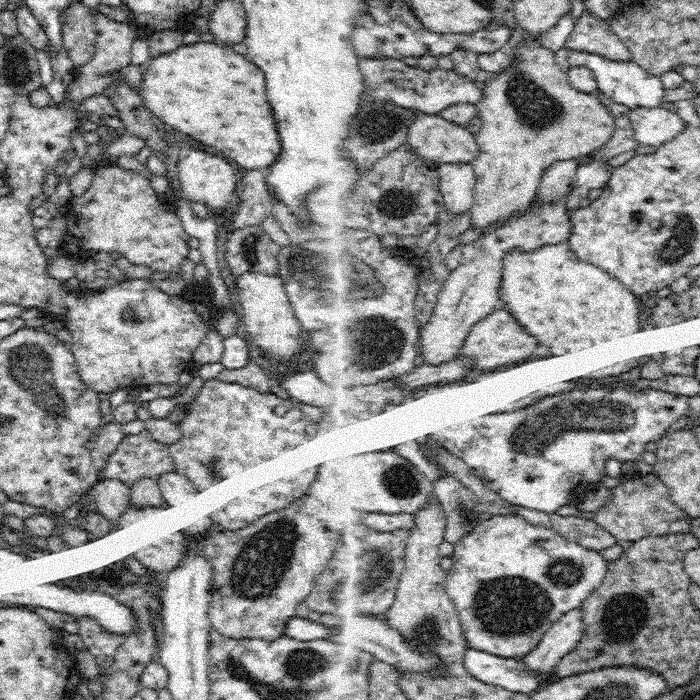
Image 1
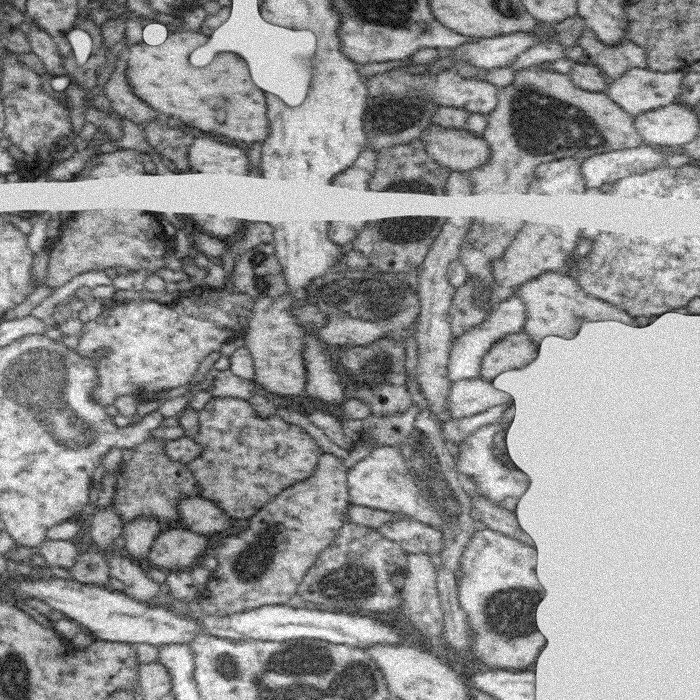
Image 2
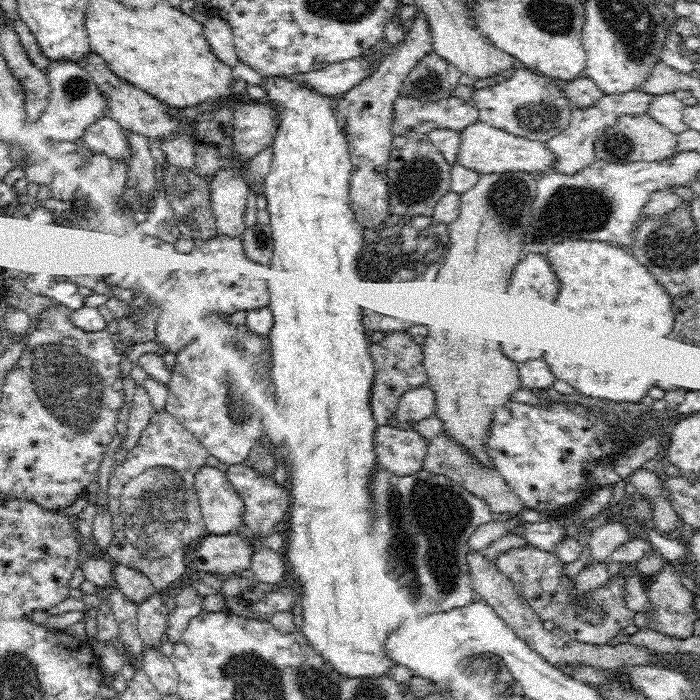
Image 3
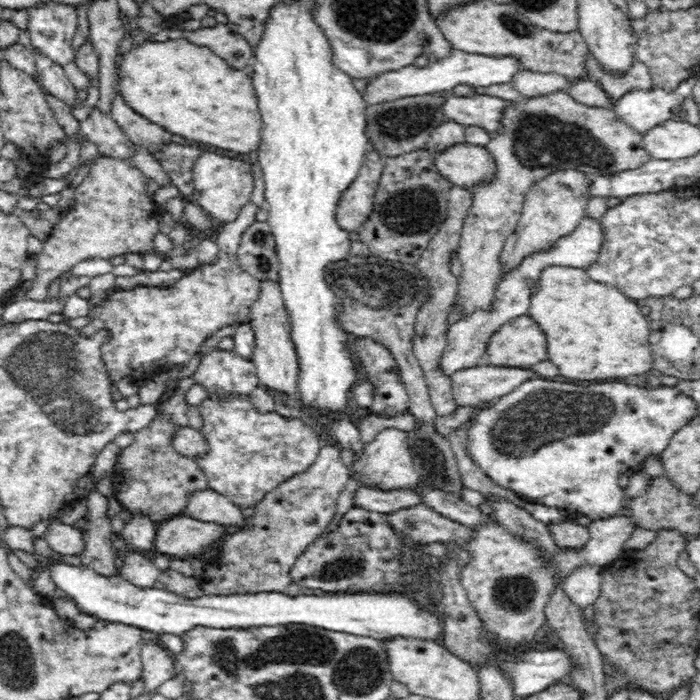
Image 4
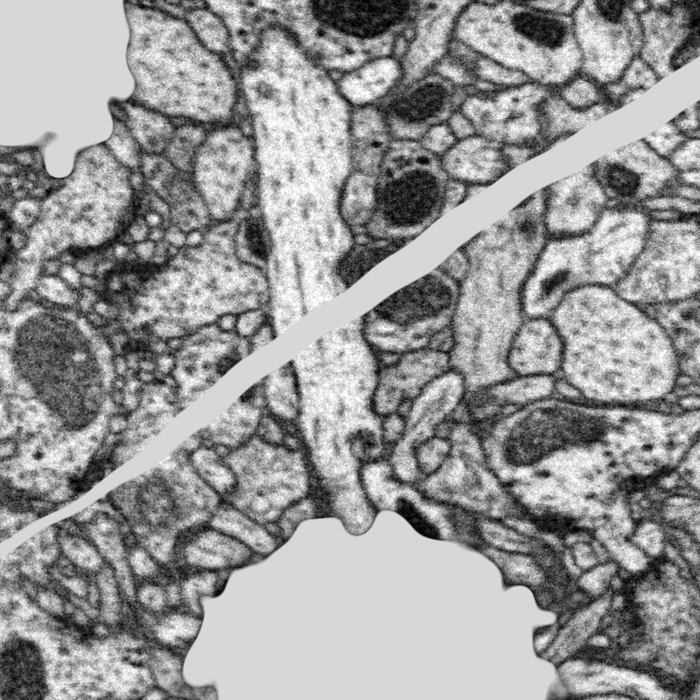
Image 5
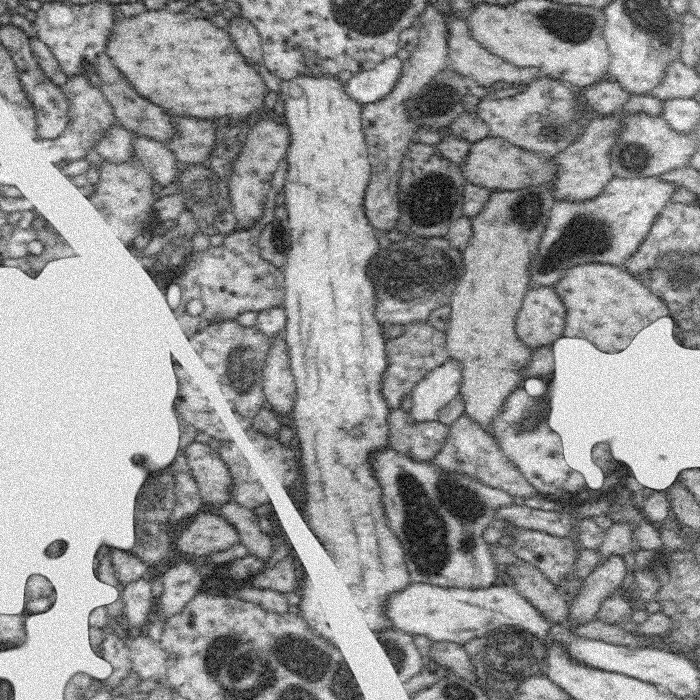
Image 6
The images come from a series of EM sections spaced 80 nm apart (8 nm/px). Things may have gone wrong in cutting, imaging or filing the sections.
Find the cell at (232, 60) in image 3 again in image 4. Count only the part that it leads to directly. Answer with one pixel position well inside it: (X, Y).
(235, 49)

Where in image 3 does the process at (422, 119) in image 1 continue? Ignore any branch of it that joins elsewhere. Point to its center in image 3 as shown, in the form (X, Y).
(492, 152)

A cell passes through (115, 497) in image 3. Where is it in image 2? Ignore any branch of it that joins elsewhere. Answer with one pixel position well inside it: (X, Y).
(149, 484)

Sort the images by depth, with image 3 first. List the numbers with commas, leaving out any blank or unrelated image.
3, 6, 5, 4, 2, 1

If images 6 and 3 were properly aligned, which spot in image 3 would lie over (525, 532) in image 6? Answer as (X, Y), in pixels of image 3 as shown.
(503, 547)

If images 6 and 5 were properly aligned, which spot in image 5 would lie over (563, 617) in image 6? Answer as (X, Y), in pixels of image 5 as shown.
(556, 642)

